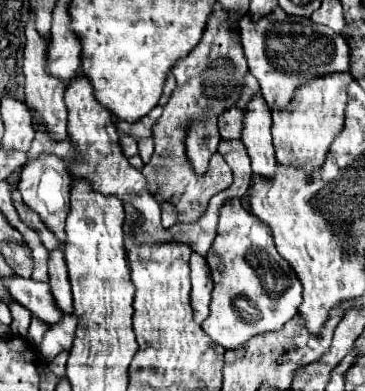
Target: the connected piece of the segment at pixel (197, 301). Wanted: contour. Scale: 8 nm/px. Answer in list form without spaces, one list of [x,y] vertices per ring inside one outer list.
[[[200,254],[190,256],[190,272],[192,272],[192,306],[196,314],[196,322],[202,324],[208,318],[210,310],[210,298],[212,298],[212,282],[210,282],[210,270],[206,264],[206,258]]]

